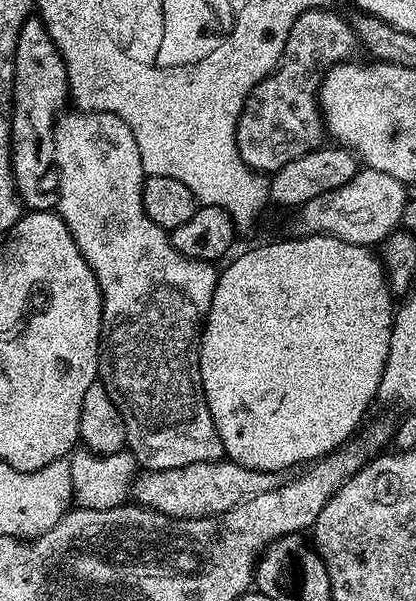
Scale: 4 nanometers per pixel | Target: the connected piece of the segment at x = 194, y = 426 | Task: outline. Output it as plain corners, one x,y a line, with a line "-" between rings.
112,113
89,114
90,129
74,128
66,139
57,140
56,169
59,173
57,212
66,223
68,230
75,240
83,257
95,273
98,279
100,294
102,295
102,331
100,333
100,372
99,376
108,392
112,394
118,411
126,423
126,431
130,438
130,445
133,450
140,449
140,453
149,462
153,469
177,469
196,463
206,463
207,461
218,461
225,456
224,444
220,438
220,433
216,430
216,424
212,418
212,413
208,410
208,401
204,397
204,384
200,378
200,335
202,326
208,316
212,299
216,296
216,278
218,269
215,264
205,263
195,257
182,255
172,245
171,236
167,230
155,224
148,217
144,210
143,180
146,176
144,166
141,163
140,148
132,128
125,123
120,116

